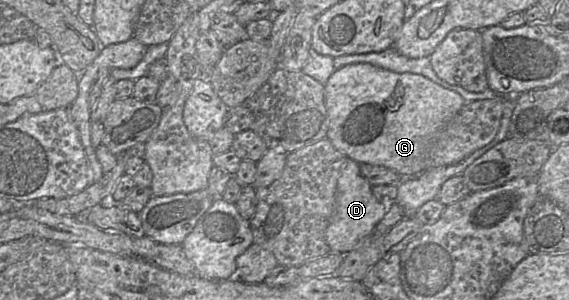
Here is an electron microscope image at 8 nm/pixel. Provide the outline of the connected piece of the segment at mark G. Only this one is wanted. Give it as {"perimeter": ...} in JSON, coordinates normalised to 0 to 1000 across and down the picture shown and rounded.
{"perimeter":[[[649,210],[591,230],[569,283],[578,393],[575,457],[612,527],[689,563],[708,593],[752,563],[752,500],[782,417],[819,337],[750,257],[698,243]]]}

